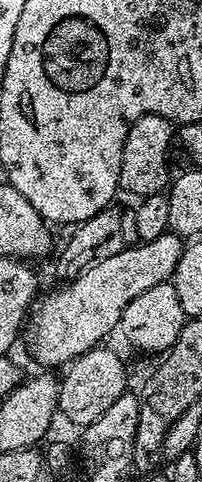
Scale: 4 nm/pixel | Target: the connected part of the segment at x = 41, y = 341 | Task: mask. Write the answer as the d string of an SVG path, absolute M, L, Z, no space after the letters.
M168 234L138 244L125 246L113 258L105 258L83 269L78 276L63 282L56 292L47 292L38 297L29 309L29 315L25 321L25 340L31 347L31 356L37 363L43 364L44 369L62 369L81 354L85 354L90 348L98 348L111 331L119 328L121 314L125 314L125 306L137 298L137 294L145 294L152 286L168 283L174 277L175 267L181 258L185 244L180 237Z

